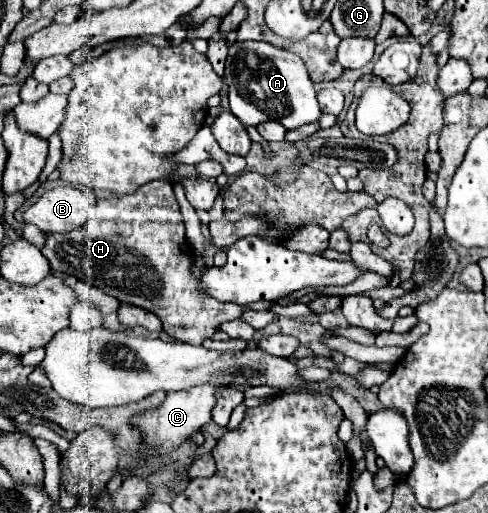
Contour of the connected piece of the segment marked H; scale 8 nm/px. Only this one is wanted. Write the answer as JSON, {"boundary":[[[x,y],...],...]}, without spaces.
{"boundary":[[[156,180],[148,182],[146,186],[140,186],[134,194],[128,196],[108,196],[96,202],[96,210],[92,218],[70,232],[64,234],[50,234],[42,254],[48,258],[50,268],[68,276],[76,276],[78,280],[100,288],[102,292],[118,298],[124,304],[140,306],[152,314],[156,314],[162,320],[164,332],[172,340],[180,340],[186,344],[200,346],[206,338],[212,338],[212,334],[220,328],[220,324],[240,318],[240,314],[246,308],[240,308],[238,304],[222,304],[214,302],[214,298],[202,298],[196,290],[198,280],[190,274],[192,254],[186,244],[184,234],[184,222],[180,214],[180,206],[176,202],[172,184],[168,180]]]}

